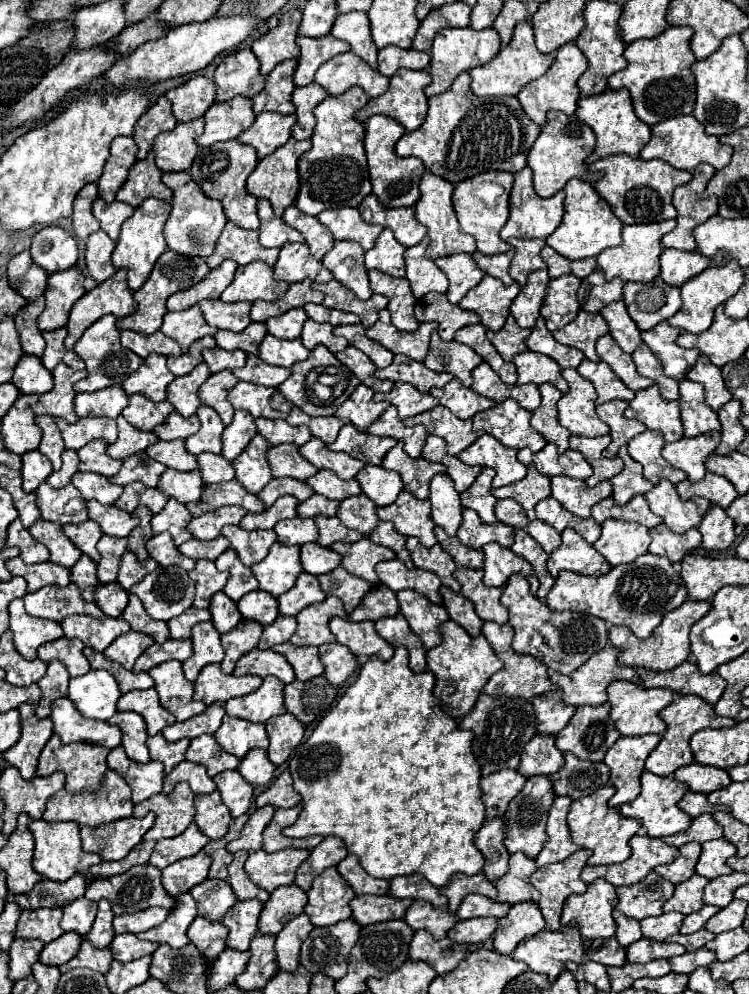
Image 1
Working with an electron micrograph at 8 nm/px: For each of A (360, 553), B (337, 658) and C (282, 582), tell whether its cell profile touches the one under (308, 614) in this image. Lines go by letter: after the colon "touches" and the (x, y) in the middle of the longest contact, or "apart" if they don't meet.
A: apart
B: touches (326, 643)
C: apart

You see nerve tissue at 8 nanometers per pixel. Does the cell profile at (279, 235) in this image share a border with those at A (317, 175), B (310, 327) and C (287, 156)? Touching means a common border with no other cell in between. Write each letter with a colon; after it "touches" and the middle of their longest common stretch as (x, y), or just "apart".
A: apart
B: apart
C: touches (271, 206)

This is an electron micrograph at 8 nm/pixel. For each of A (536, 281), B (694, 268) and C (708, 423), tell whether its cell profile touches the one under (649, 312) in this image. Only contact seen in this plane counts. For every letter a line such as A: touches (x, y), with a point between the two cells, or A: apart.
A: apart
B: touches (667, 283)
C: apart

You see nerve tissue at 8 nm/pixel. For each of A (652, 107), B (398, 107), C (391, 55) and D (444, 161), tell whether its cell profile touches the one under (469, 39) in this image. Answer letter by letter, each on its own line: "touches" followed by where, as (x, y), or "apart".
A: apart
B: touches (429, 83)
C: touches (430, 60)
D: touches (450, 86)

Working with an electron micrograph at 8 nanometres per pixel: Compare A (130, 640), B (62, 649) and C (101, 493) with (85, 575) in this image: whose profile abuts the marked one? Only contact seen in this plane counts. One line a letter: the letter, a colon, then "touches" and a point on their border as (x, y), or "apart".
A: apart
B: apart
C: apart

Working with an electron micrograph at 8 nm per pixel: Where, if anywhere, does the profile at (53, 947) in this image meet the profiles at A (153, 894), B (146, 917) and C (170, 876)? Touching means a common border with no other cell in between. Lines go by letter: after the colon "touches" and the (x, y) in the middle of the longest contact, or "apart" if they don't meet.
A: apart
B: apart
C: apart

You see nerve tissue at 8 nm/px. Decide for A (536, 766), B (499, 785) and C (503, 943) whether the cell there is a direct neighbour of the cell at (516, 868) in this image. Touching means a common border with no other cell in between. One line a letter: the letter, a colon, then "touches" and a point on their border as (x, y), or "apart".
A: apart
B: apart
C: touches (525, 901)

